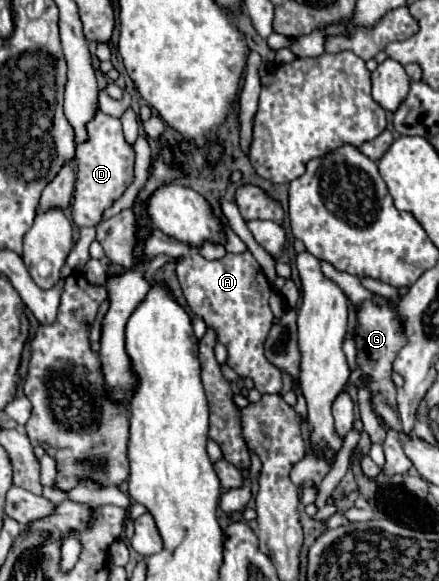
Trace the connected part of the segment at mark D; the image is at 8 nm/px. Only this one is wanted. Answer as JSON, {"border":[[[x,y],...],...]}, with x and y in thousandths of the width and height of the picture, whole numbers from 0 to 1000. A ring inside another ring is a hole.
{"border":[[[219,186],[210,210],[196,217],[200,241],[173,255],[173,327],[164,348],[164,375],[178,389],[219,389],[241,358],[251,358],[282,327],[305,313],[305,255],[282,241],[273,203],[237,196]]]}

